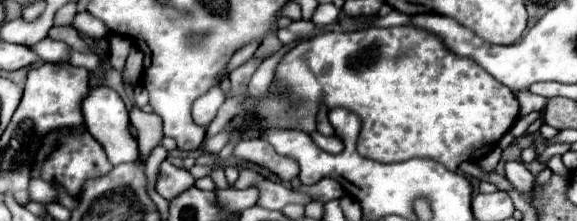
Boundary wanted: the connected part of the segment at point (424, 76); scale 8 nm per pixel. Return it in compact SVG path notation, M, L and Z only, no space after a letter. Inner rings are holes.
M372 27L352 33L330 31L308 41L298 43L290 49L284 59L276 67L276 81L278 91L274 97L262 99L260 107L252 111L252 129L246 123L240 129L240 137L258 137L260 127L282 127L282 129L300 129L300 131L314 131L314 117L310 111L316 111L320 103L328 109L332 107L348 107L362 119L362 130L357 143L357 151L368 159L380 163L394 163L412 157L432 157L440 161L446 169L456 171L462 161L476 161L488 155L500 137L518 121L520 107L516 95L506 87L500 85L494 77L488 77L480 65L468 59L460 59L448 49L444 43L430 33L424 33L416 27ZM278 93L294 93L300 99L298 109L290 109Z

